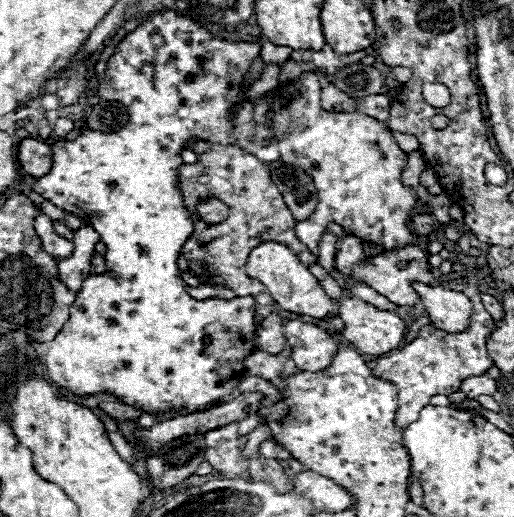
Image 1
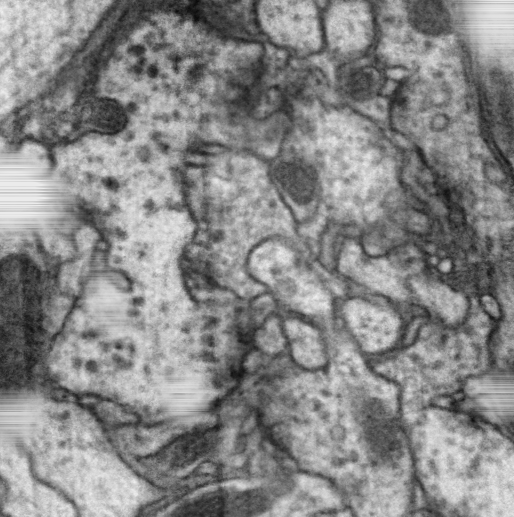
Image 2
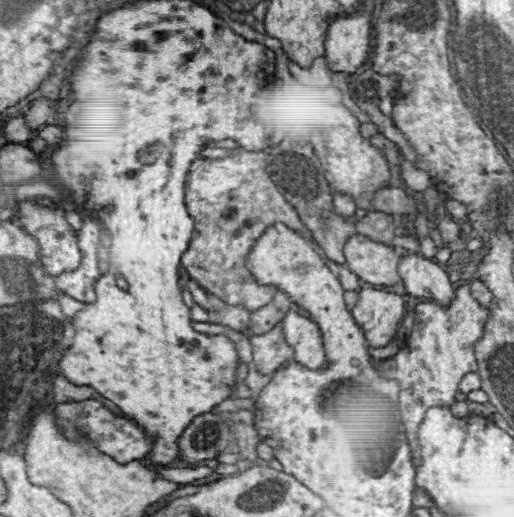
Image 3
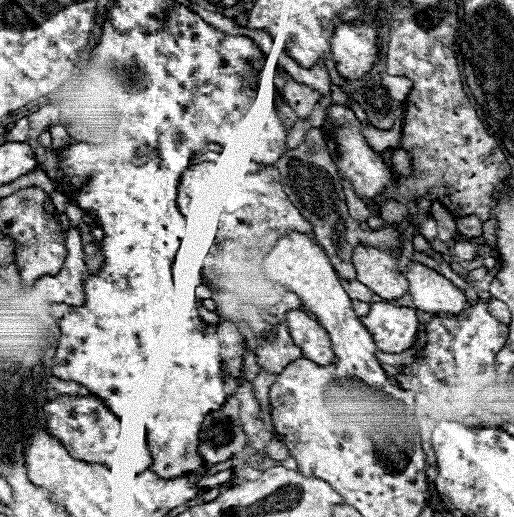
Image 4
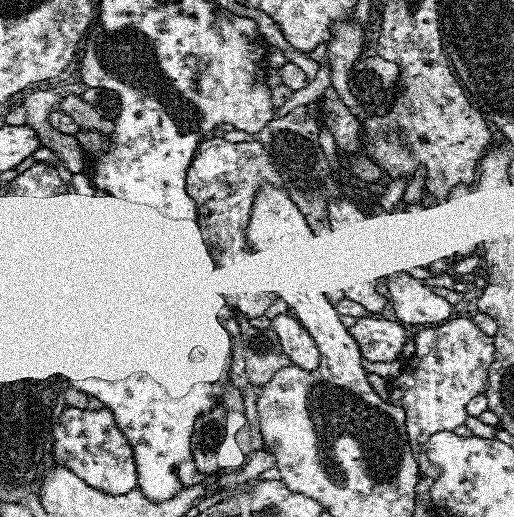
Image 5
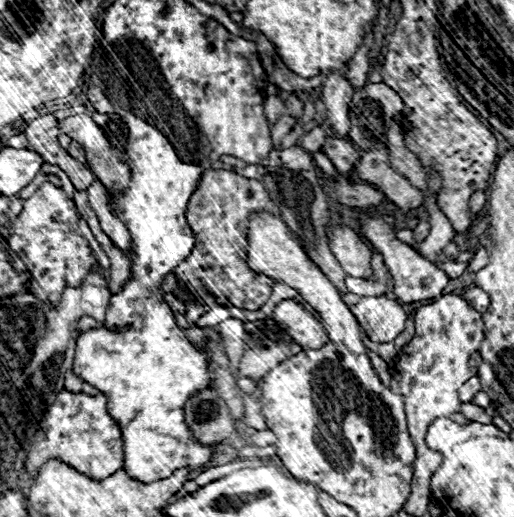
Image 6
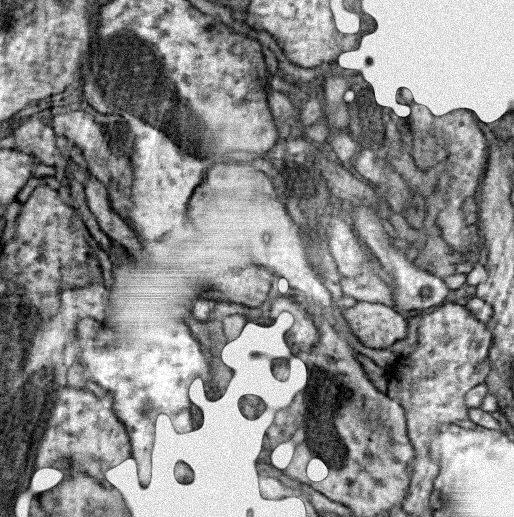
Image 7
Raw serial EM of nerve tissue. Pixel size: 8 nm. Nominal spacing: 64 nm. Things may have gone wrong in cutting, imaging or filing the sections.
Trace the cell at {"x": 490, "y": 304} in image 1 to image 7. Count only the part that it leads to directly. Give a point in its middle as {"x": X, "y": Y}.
{"x": 481, "y": 312}

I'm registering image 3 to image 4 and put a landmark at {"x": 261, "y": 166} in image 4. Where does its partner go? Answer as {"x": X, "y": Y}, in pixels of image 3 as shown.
{"x": 249, "y": 155}

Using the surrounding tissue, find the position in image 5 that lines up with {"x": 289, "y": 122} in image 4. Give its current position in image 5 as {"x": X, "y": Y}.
{"x": 277, "y": 96}

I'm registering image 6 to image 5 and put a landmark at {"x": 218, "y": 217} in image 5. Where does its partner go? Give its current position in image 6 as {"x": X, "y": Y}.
{"x": 217, "y": 246}

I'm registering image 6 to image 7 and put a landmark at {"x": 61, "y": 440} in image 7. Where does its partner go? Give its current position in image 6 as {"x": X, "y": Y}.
{"x": 52, "y": 441}

